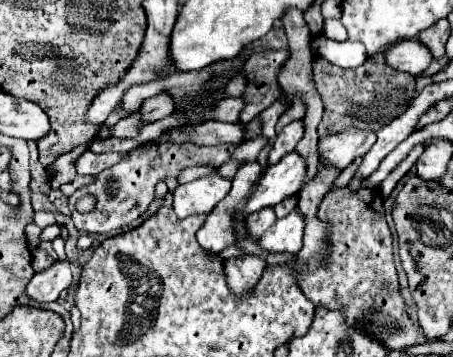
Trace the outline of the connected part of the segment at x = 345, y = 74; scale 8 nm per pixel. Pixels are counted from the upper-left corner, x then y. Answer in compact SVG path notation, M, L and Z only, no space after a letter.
M384 51L368 57L356 69L342 69L338 65L332 65L324 57L314 55L312 69L318 93L324 103L324 117L318 125L318 133L322 137L346 131L350 127L378 131L382 125L400 117L416 97L416 77L388 67L388 63L384 63Z

